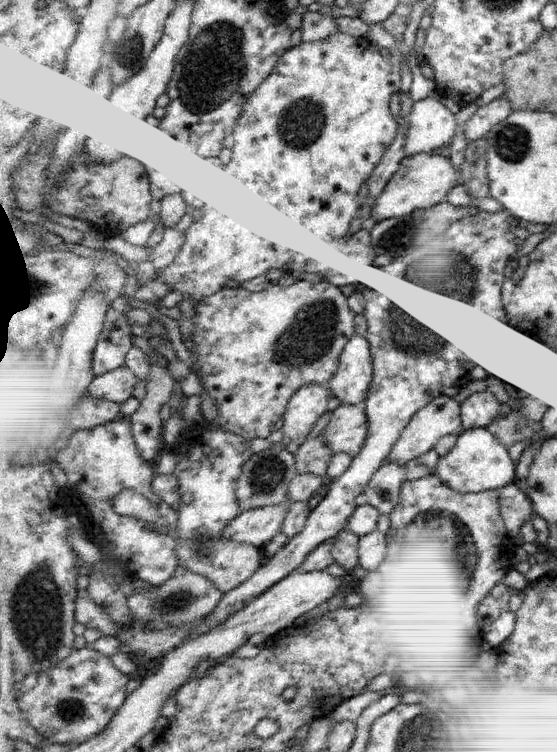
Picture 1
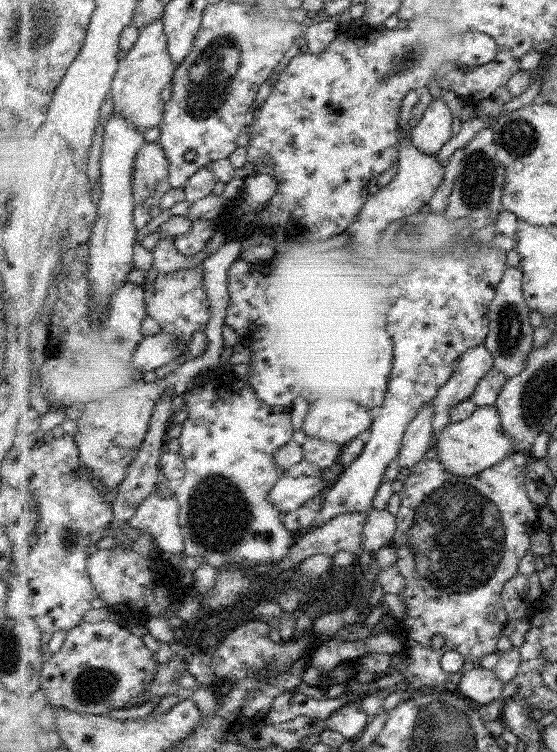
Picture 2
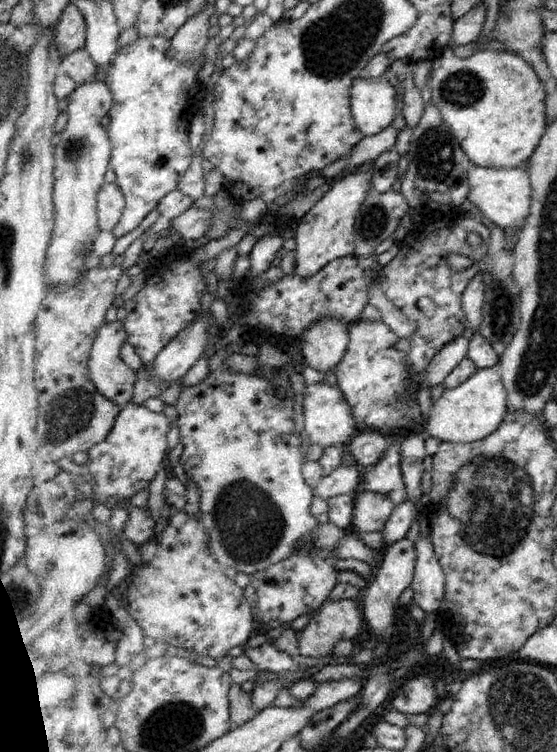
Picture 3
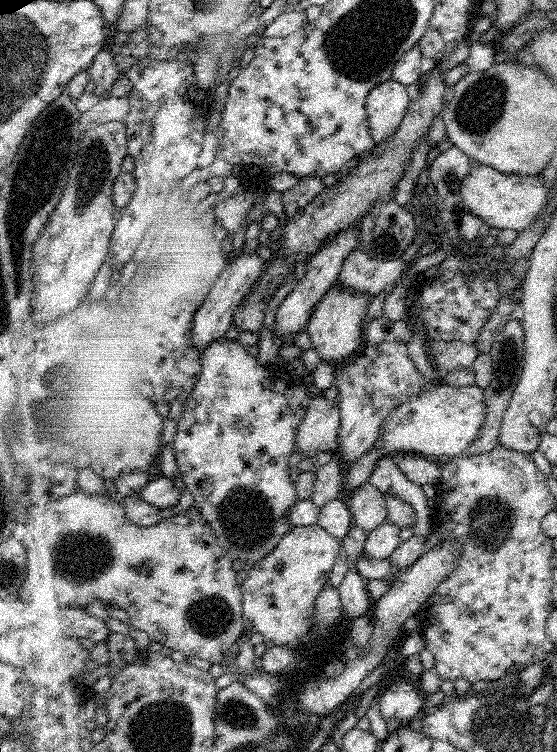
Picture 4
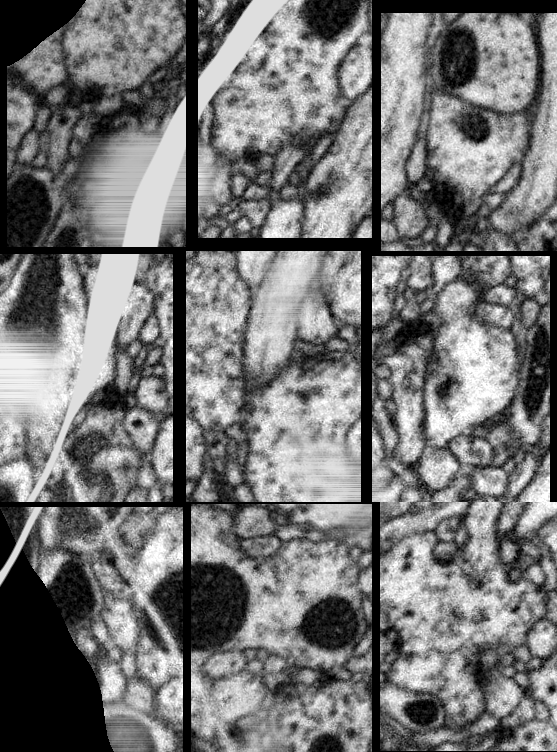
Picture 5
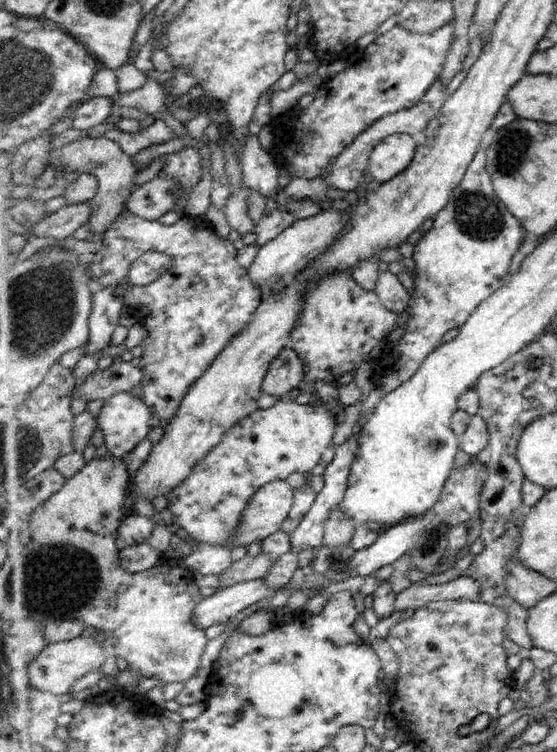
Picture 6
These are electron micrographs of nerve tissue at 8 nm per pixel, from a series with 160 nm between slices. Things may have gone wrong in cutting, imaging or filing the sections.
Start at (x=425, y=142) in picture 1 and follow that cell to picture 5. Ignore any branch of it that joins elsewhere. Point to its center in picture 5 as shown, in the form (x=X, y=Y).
(x=359, y=71)

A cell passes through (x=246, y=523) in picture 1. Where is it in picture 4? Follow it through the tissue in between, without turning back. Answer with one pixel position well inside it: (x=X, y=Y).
(x=446, y=421)

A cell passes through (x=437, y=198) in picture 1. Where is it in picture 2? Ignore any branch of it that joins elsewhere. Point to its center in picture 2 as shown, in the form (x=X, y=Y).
(x=419, y=176)

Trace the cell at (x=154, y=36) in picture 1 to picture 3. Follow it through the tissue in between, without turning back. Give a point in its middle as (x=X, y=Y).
(x=85, y=152)

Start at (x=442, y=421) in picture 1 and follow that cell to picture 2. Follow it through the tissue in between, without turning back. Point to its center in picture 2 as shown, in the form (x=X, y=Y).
(x=477, y=363)

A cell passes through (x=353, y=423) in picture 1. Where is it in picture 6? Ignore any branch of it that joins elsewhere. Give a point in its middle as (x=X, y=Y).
(x=267, y=511)

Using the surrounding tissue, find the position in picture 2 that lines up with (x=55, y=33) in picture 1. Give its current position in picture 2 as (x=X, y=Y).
(x=59, y=41)

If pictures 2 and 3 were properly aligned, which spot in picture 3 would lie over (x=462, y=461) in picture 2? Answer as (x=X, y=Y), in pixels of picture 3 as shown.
(x=476, y=421)

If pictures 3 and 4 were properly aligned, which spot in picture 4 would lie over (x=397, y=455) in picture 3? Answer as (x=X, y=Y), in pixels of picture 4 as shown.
(x=392, y=462)

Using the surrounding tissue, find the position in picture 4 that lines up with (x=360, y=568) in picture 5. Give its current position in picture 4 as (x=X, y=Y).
(x=251, y=574)

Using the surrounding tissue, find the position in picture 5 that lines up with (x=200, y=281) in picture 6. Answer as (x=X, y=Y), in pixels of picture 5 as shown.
(x=206, y=276)

